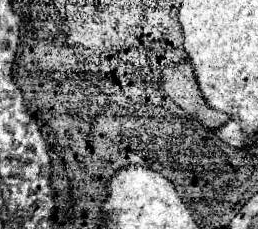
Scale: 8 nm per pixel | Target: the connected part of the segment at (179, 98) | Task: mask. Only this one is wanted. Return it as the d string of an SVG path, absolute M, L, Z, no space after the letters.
M185 61L181 65L165 65L165 97L169 101L177 101L193 121L205 125L205 129L217 129L229 121L229 117L221 111L215 111L203 101L203 95L197 87L191 65Z

